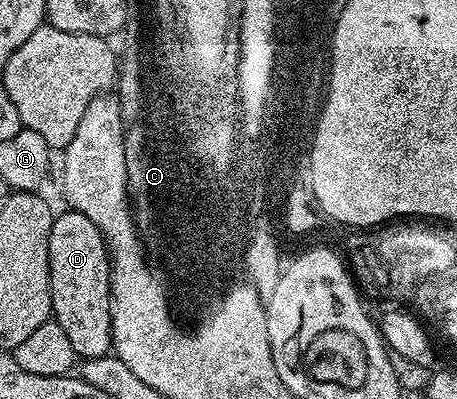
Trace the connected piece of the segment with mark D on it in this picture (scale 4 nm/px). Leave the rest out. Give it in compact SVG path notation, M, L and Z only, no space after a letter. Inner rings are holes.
M73 211L59 212L48 235L48 267L50 268L50 294L52 295L52 317L64 327L69 342L78 359L105 357L111 352L112 311L110 310L110 251L100 235L100 227L88 219L88 215Z

